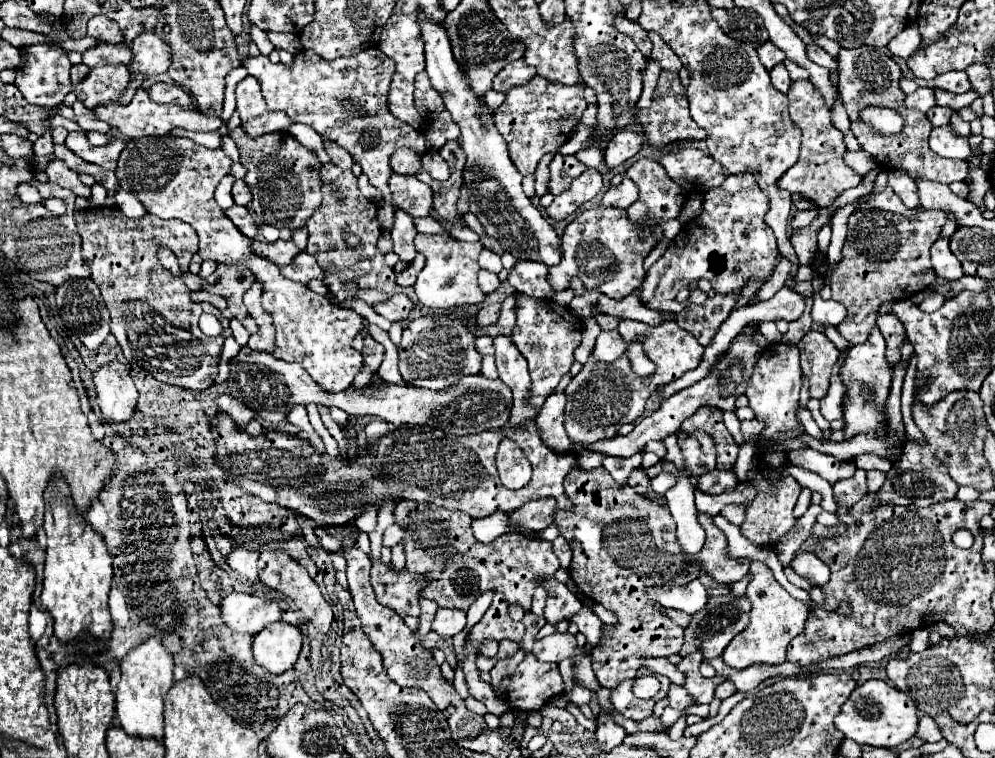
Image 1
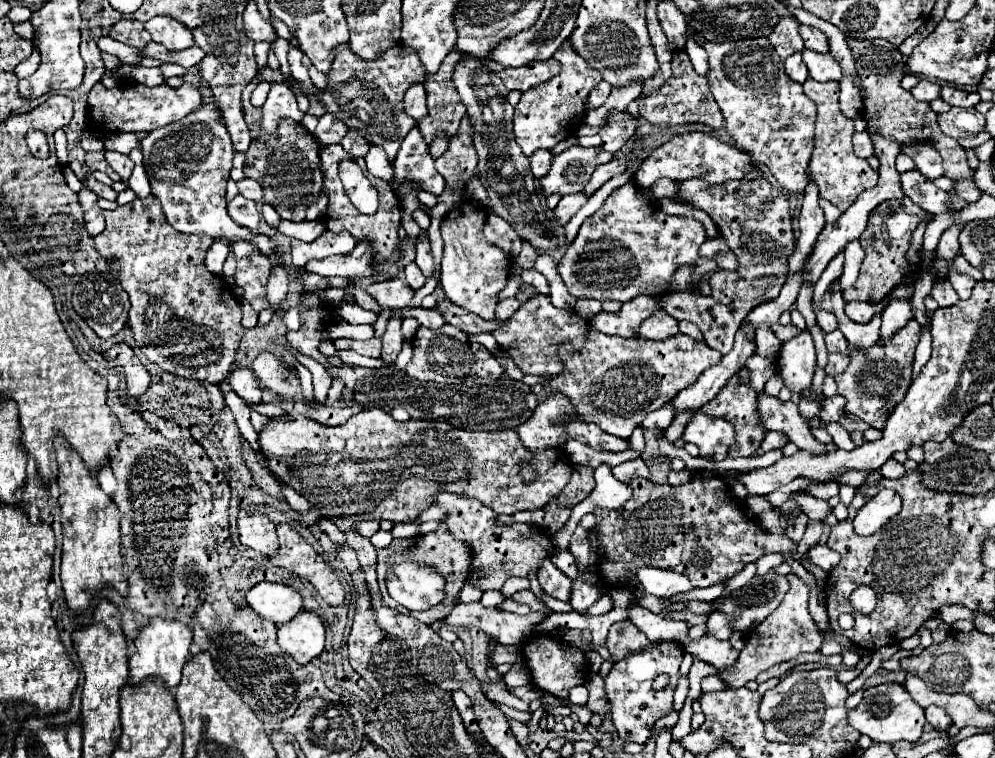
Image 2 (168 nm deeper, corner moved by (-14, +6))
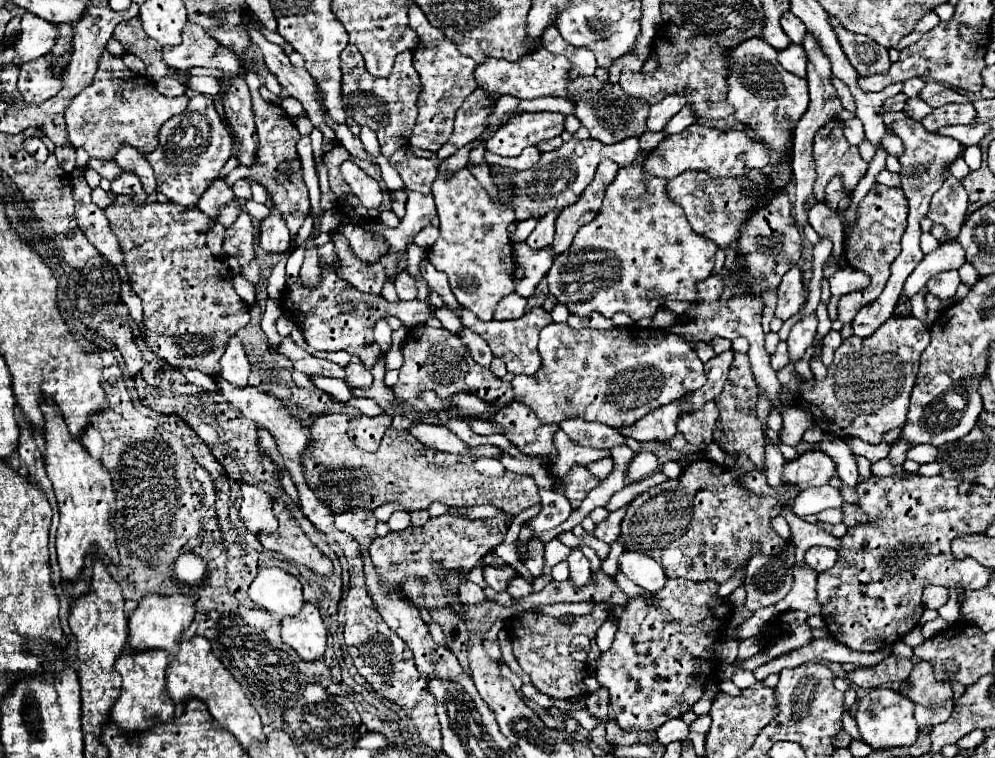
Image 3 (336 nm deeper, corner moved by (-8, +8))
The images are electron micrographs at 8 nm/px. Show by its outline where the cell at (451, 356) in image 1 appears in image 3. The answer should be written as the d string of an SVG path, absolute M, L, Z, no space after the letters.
M424 324L412 328L408 332L408 340L404 344L402 354L404 354L404 364L398 370L400 380L394 386L394 392L400 400L412 404L418 412L422 412L424 414L422 420L426 424L432 424L432 414L418 398L418 392L424 388L434 390L444 400L456 392L472 392L490 404L488 414L498 412L502 406L506 406L514 398L510 382L504 382L502 378L494 376L490 368L482 368L480 364L476 364L468 352L468 348L462 344L460 336L452 334L444 328L428 328Z

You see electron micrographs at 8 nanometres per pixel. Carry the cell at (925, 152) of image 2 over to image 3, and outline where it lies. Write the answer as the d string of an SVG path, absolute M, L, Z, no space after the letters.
M886 134L886 136L882 138L882 142L884 142L884 148L888 150L888 154L892 154L892 156L900 156L900 154L902 154L904 144L902 144L902 140L900 140L898 136Z

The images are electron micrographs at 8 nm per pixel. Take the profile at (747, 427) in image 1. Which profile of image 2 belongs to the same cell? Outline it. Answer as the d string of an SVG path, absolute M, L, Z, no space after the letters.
M814 418L814 420L808 420L808 424L810 426L822 426L830 436L832 436L832 440L834 440L834 444L838 446L838 448L844 448L844 450L854 450L854 442L850 440L850 434L846 432L846 428L840 424L840 422L832 422L832 424L824 424L824 422L820 422L818 418Z

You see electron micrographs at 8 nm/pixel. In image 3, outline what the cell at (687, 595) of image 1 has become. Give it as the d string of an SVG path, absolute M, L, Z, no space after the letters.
M624 552L620 556L618 568L632 582L636 582L638 586L642 586L644 590L648 590L652 594L656 594L658 590L662 590L664 584L666 584L666 576L662 572L662 566L654 558L650 558L646 554Z

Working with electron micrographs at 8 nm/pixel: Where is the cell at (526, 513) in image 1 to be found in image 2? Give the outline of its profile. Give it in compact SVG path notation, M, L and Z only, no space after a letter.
M576 466L572 472L572 480L568 486L560 492L558 500L566 508L574 508L578 502L582 502L592 490L594 490L594 468L590 466Z

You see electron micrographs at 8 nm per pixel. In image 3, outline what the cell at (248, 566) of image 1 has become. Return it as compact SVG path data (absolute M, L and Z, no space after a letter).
M242 484L242 494L244 494L244 502L240 506L238 518L244 522L248 532L256 536L260 536L262 532L274 534L278 528L278 522L272 512L270 496L260 488L248 486L248 484Z

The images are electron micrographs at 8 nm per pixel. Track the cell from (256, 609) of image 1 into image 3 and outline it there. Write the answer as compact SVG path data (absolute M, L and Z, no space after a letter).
M264 568L248 588L248 596L274 616L296 616L304 606L302 586L296 576L280 568Z

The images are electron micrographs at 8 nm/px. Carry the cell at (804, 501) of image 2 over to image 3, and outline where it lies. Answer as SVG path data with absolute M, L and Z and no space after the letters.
M830 508L830 510L822 510L816 514L820 522L826 522L826 524L840 524L842 522L842 512L838 508Z

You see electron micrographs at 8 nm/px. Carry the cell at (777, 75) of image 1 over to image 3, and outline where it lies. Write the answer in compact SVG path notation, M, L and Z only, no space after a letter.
M790 44L786 50L778 54L778 62L782 64L784 70L804 78L806 76L806 52L798 44Z

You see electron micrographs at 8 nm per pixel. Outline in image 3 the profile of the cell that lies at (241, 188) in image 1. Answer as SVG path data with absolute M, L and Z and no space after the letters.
M238 180L234 186L232 186L232 190L234 190L234 196L238 198L238 200L250 200L252 198L252 190L250 190L250 184L246 182L246 180Z

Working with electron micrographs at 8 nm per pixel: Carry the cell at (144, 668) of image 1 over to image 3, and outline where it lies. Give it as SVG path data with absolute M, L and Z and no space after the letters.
M148 594L146 598L142 598L138 608L128 618L128 644L136 652L164 650L168 654L176 654L180 648L182 634L188 630L192 620L194 620L194 600L190 600L188 596Z

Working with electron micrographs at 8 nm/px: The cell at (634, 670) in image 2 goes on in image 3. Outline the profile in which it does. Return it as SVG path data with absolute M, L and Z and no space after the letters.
M668 578L666 586L654 594L654 602L646 604L642 598L630 598L618 624L618 632L612 648L600 656L596 666L596 678L600 686L610 692L610 706L618 726L626 732L632 730L658 730L666 720L682 716L702 696L704 688L716 680L718 660L714 660L710 648L714 642L724 640L724 626L730 618L728 600L716 598L716 582L690 582Z

